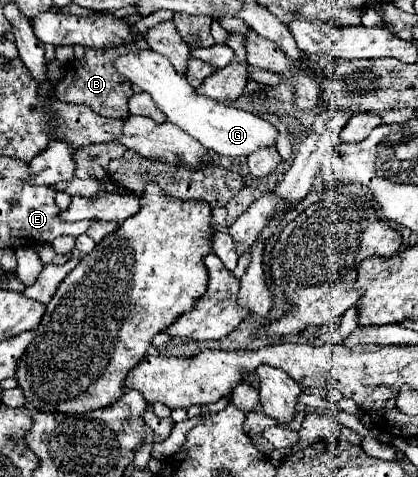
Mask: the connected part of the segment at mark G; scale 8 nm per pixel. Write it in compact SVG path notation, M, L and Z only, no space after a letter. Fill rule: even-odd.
M150 49L134 51L134 53L118 57L114 67L120 75L124 75L132 83L136 83L142 91L150 93L150 97L154 99L154 103L158 105L158 109L166 115L166 119L170 123L184 129L188 135L192 135L196 141L200 141L206 149L214 151L216 155L242 159L242 157L248 157L258 147L276 145L278 129L272 123L268 123L248 111L236 109L232 105L226 105L222 101L216 101L216 99L196 93L196 89L190 87L190 83L186 79L182 79L182 75L178 75L174 71L172 63L160 53L154 53Z

